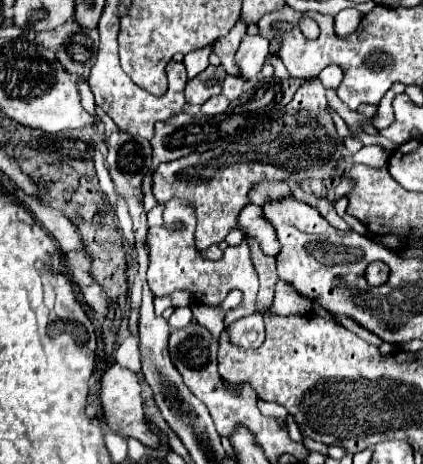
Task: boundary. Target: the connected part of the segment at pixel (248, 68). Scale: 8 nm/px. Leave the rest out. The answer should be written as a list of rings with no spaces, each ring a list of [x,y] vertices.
[[[245,35],[235,61],[245,79],[255,79],[269,55],[269,41],[261,35]]]

